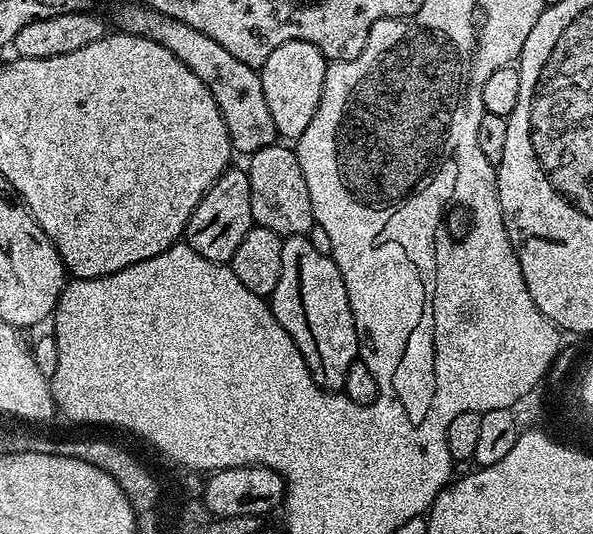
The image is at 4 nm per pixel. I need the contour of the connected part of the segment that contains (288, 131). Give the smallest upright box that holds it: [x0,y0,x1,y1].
[259,41,328,139]

